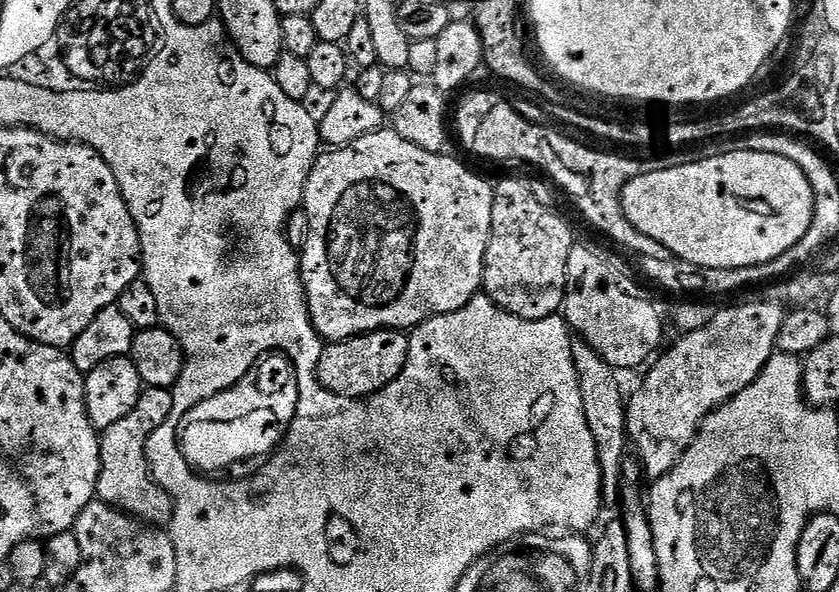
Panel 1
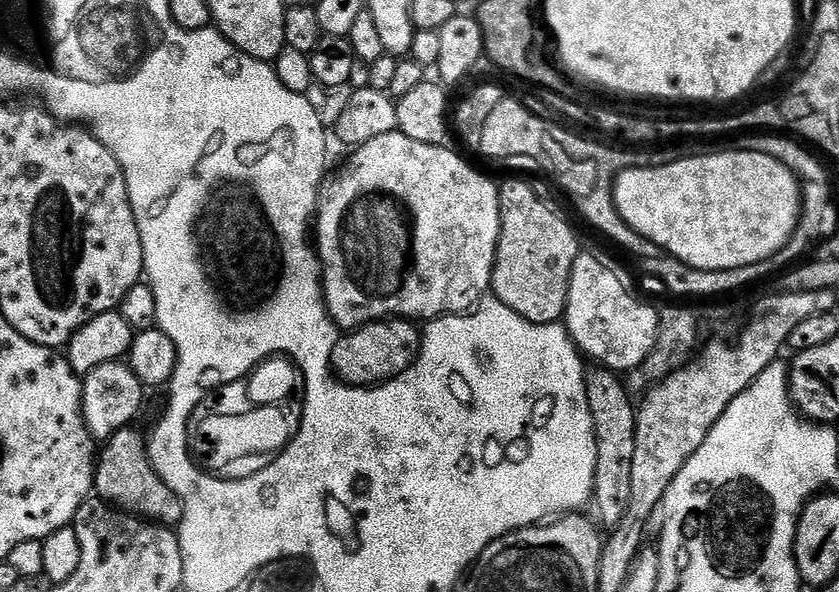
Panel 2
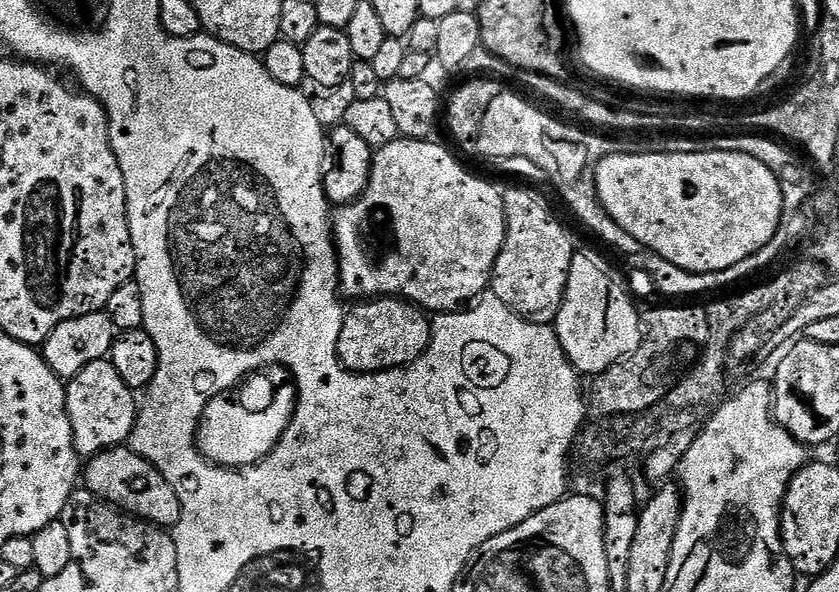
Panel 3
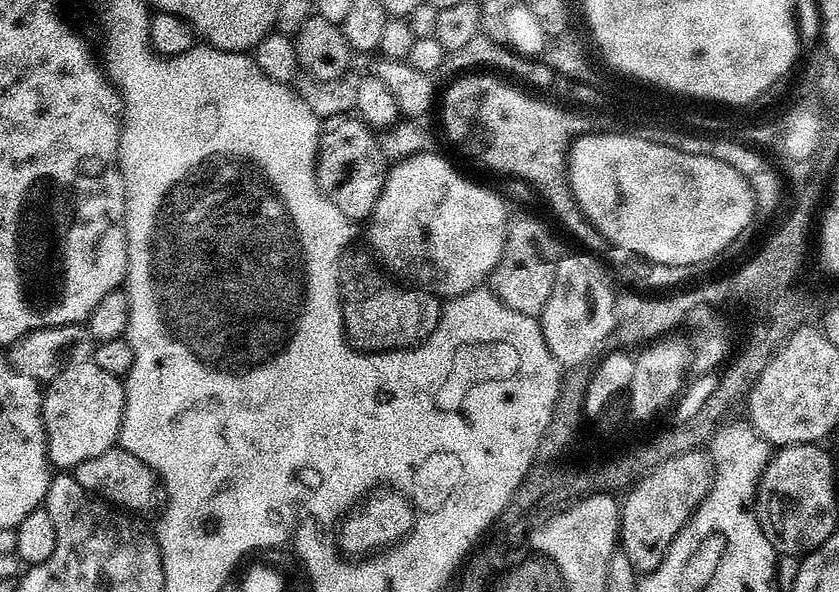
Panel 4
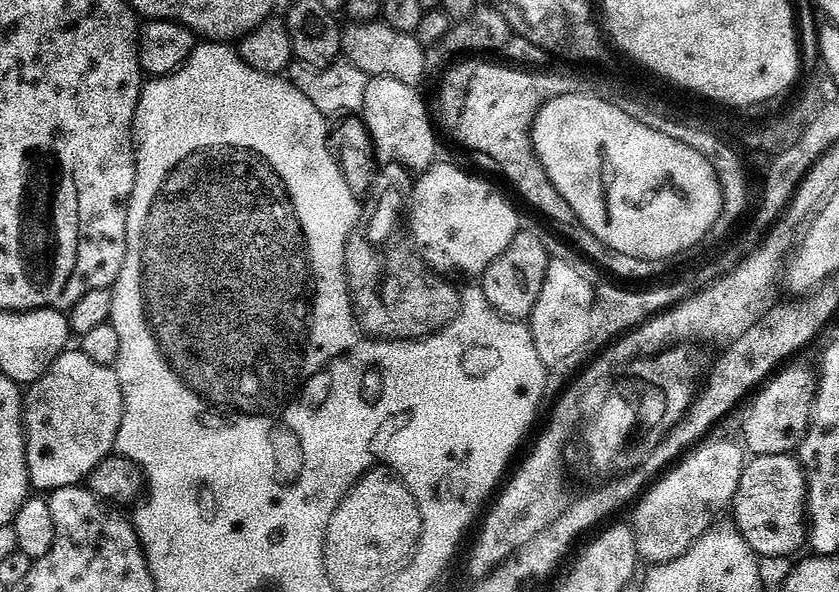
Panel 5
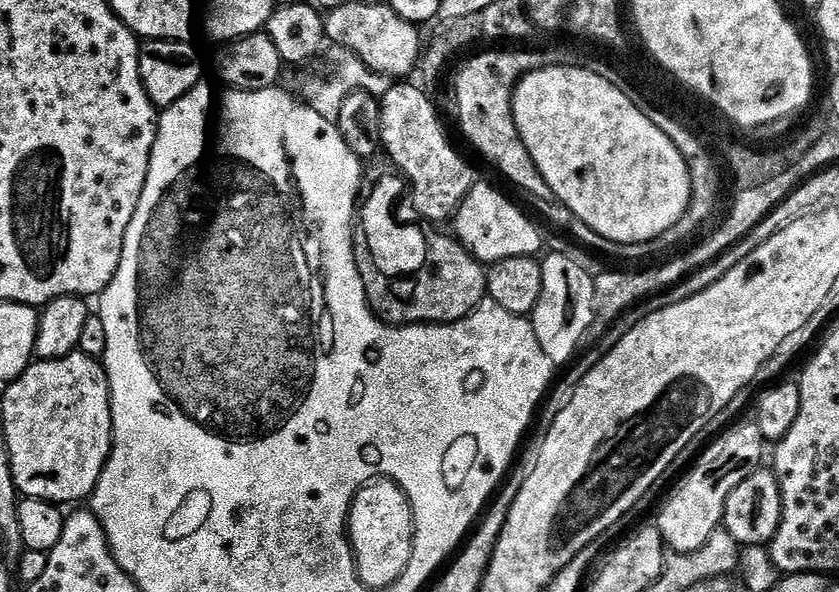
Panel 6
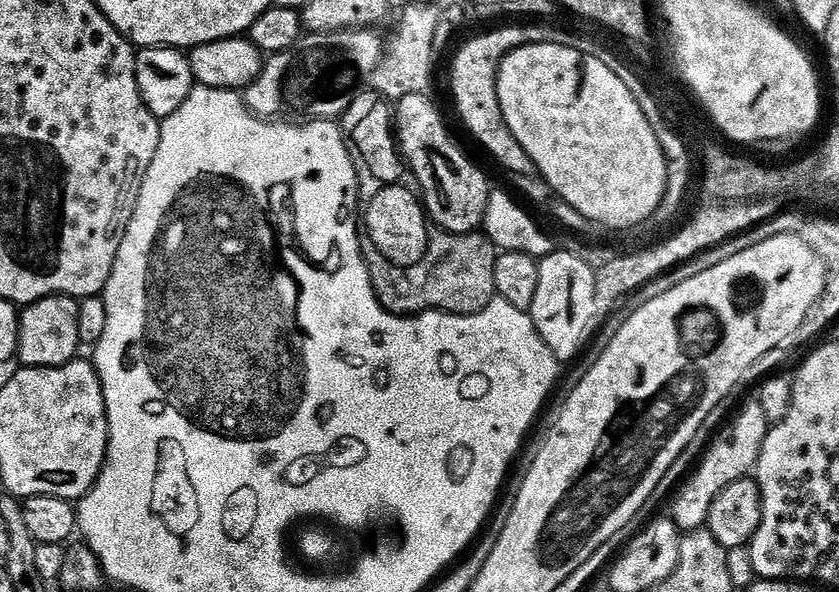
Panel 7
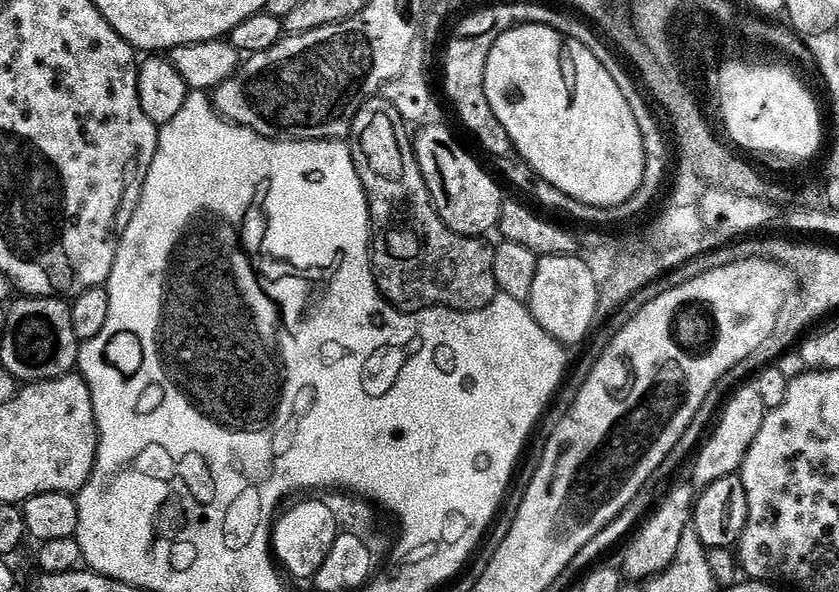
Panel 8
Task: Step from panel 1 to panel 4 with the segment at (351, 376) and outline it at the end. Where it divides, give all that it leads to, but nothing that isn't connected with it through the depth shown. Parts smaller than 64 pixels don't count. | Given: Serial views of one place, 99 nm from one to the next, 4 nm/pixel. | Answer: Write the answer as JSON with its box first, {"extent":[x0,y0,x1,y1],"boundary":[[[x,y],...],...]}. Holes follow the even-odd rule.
{"extent":[342,256,442,354],"boundary":[[[364,256],[347,257],[346,271],[342,276],[342,299],[344,330],[349,344],[365,354],[404,354],[412,350],[408,348],[416,348],[432,335],[437,335],[442,319],[441,301],[431,292],[405,286],[387,271],[376,268],[368,268]]]}

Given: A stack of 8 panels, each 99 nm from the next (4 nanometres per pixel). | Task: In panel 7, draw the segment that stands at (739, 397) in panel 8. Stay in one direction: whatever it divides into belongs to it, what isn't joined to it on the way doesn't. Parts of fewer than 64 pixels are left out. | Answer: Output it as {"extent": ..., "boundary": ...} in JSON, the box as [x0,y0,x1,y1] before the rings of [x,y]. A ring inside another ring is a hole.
{"extent":[670,398,769,533],"boundary":[[[752,398],[752,401],[725,428],[723,425],[715,433],[702,459],[695,465],[694,471],[683,481],[679,489],[680,497],[677,498],[676,505],[670,512],[670,518],[676,523],[677,528],[690,533],[707,525],[710,506],[714,506],[714,498],[718,498],[718,494],[723,488],[730,486],[730,482],[745,479],[755,469],[764,440],[768,436],[769,427],[766,414],[762,414],[759,399]]]}

